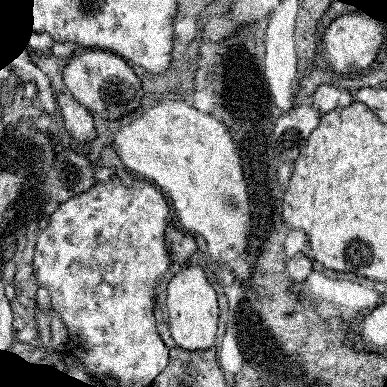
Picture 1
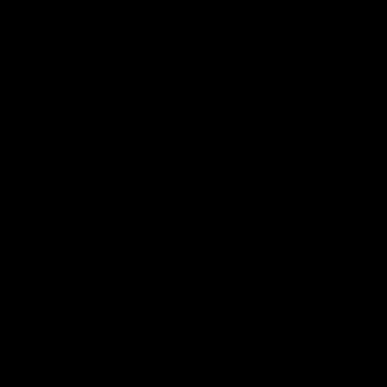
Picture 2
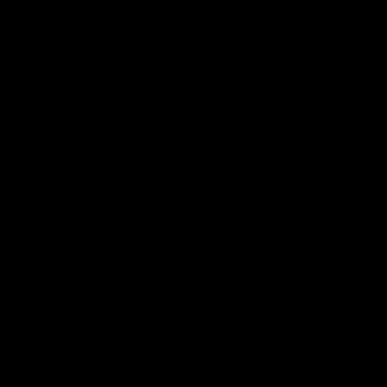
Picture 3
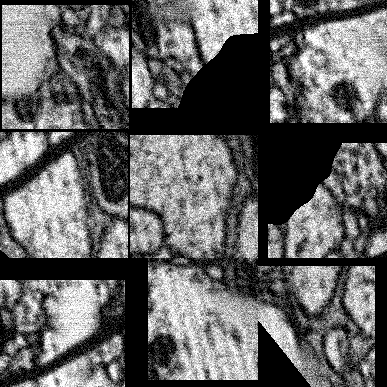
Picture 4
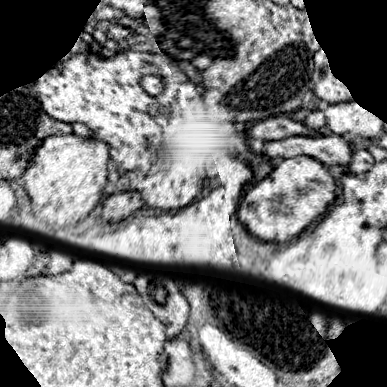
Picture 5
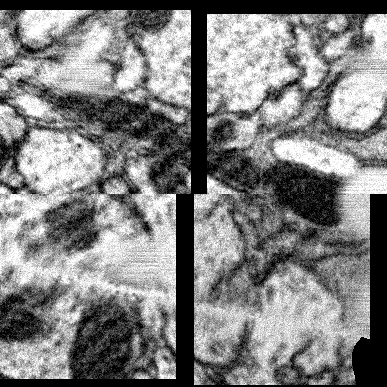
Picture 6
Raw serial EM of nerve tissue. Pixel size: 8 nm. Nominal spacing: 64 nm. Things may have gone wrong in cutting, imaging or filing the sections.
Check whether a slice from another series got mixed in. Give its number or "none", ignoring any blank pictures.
4

